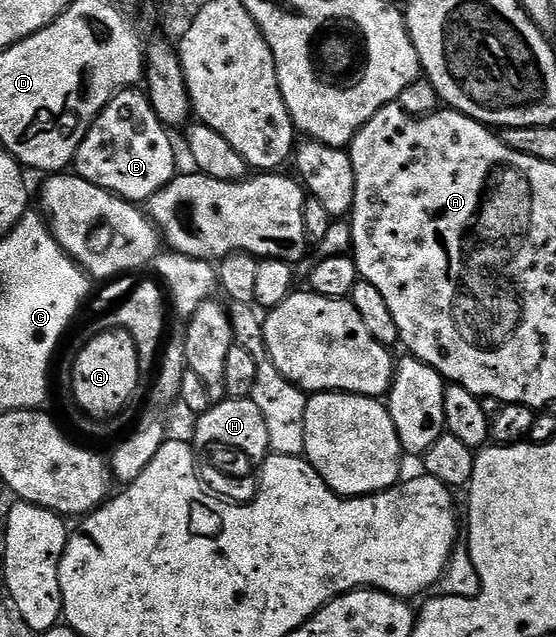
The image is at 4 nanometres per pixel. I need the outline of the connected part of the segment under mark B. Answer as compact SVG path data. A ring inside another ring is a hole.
M141 88L124 89L90 124L88 135L84 135L78 154L74 156L73 172L96 187L115 193L124 201L146 203L179 172L170 133Z

